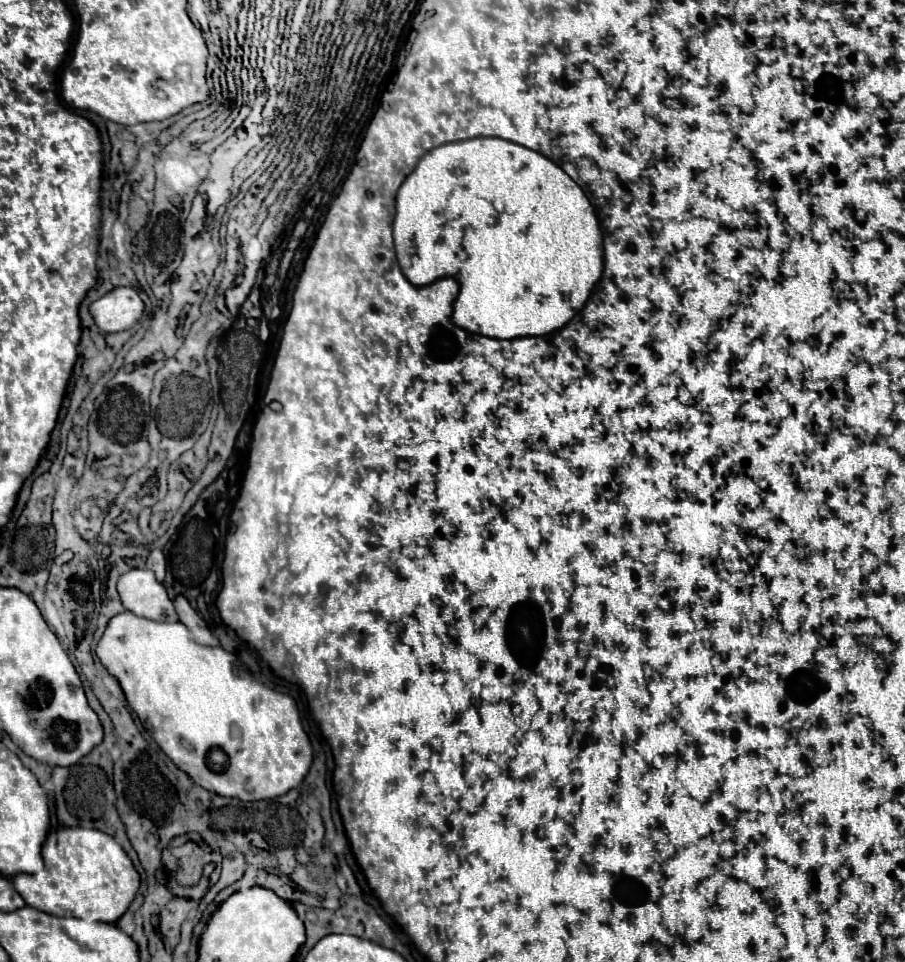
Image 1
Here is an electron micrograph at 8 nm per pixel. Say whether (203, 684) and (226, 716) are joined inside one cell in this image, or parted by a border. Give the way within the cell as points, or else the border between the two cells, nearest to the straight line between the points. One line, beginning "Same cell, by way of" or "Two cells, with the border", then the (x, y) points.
Same cell, by way of (217, 700)

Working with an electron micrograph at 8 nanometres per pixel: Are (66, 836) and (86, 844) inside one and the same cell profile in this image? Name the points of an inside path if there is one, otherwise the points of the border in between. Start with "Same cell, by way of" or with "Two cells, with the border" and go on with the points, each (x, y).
Same cell, by way of (78, 833)

